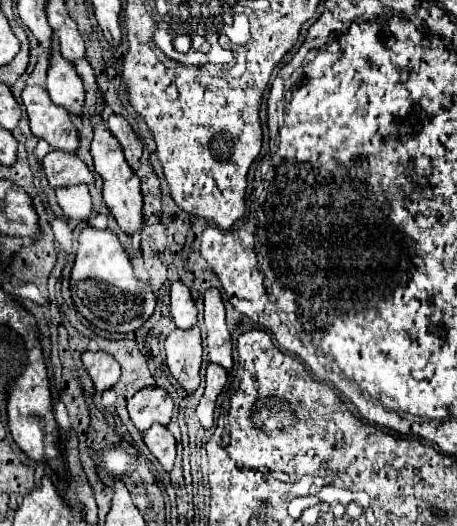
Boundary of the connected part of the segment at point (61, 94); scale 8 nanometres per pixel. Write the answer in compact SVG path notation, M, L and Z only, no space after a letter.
M53 32L53 36L51 36L51 54L49 54L49 68L47 68L47 92L49 92L49 96L51 96L51 100L55 102L55 104L59 104L59 106L63 106L63 108L67 108L73 116L81 116L81 110L83 110L83 100L85 100L85 90L83 90L83 82L81 82L81 78L79 78L79 74L77 74L77 70L75 70L75 64L71 62L71 60L67 60L67 58L63 58L61 56L61 50L59 50L59 38L55 36L55 32Z

